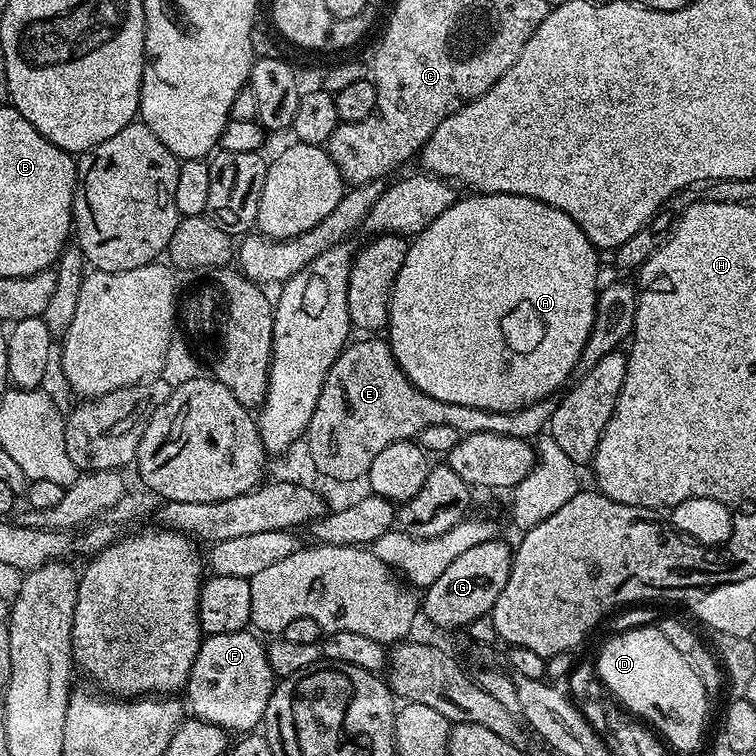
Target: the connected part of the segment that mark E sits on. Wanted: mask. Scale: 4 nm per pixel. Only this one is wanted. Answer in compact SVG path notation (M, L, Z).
M387 339L360 340L357 344L351 344L331 361L328 370L332 373L332 384L340 388L336 396L348 396L348 412L352 412L352 420L364 420L364 424L360 424L360 432L364 432L364 428L372 428L380 416L388 420L388 436L397 436L399 441L418 437L428 426L452 426L460 434L485 432L527 442L539 437L547 429L550 415L547 403L529 404L515 412L495 412L478 410L478 406L447 404L438 398L430 398L407 380L404 371L392 357Z

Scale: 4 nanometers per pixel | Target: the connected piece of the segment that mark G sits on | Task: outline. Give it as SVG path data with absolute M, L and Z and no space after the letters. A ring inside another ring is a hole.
M487 540L464 551L425 589L424 612L432 623L442 628L465 627L491 611L498 594L508 581L512 561L513 551L502 540Z

